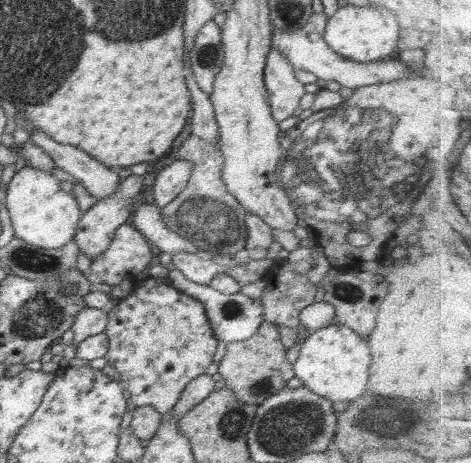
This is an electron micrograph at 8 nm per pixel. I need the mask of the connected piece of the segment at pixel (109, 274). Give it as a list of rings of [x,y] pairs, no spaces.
[[[120,225],[107,251],[92,261],[87,275],[92,285],[98,288],[106,283],[112,287],[150,267],[154,253],[144,239],[134,227]]]

